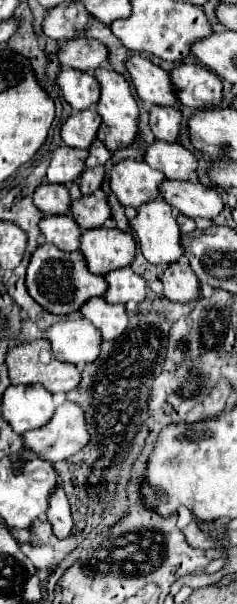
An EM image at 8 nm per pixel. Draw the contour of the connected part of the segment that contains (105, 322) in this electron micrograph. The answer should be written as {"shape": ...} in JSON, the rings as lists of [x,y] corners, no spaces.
{"shape":[[[102,297],[88,299],[80,307],[80,313],[102,333],[104,341],[120,337],[128,325],[128,315],[124,311],[124,305],[110,305]]]}

